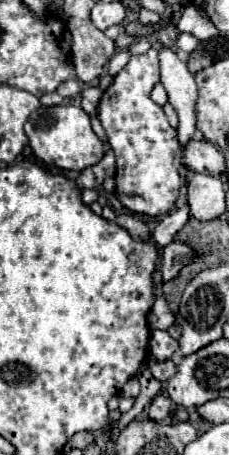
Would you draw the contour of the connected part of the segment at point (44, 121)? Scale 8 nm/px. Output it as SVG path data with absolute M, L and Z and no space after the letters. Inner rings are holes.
M53 105L39 107L25 123L25 133L33 153L47 165L55 165L67 171L83 171L101 161L105 155L103 141L93 133L89 115L77 105Z

